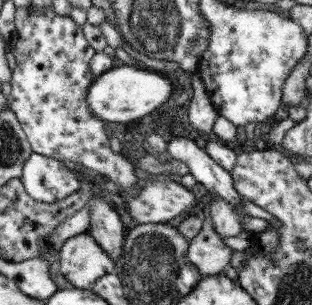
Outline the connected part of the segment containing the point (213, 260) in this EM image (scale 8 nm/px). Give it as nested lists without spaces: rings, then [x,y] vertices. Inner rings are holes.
[[[204,224],[189,245],[189,260],[201,275],[215,275],[230,260],[231,248],[226,246],[210,224]]]

